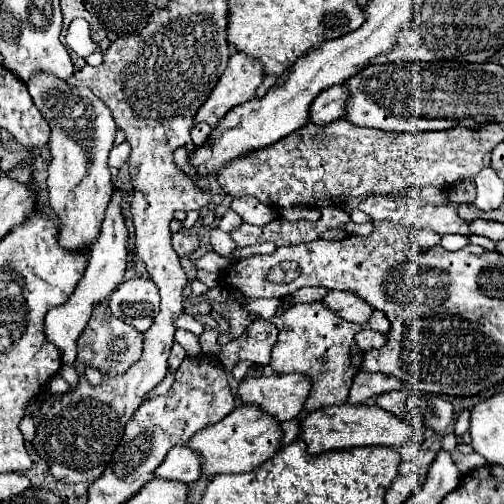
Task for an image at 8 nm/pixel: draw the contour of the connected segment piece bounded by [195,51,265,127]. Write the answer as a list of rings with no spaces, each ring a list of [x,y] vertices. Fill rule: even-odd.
[[[231,51],[227,69],[213,87],[209,99],[201,105],[195,121],[205,121],[211,127],[233,107],[255,99],[257,87],[263,83],[263,63],[243,51]]]

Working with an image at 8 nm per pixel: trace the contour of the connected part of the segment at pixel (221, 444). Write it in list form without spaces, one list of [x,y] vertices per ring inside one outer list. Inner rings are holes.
[[[241,403],[219,423],[191,437],[189,447],[203,455],[203,473],[211,477],[217,473],[247,473],[257,469],[261,463],[265,463],[277,453],[277,449],[281,447],[281,439],[281,423],[275,417],[263,413],[259,405]]]

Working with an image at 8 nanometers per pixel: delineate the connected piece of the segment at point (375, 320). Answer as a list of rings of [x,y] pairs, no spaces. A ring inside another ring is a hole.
[[[375,311],[371,315],[371,319],[369,319],[369,327],[379,331],[379,333],[383,333],[383,335],[387,335],[389,333],[389,319],[381,311]]]

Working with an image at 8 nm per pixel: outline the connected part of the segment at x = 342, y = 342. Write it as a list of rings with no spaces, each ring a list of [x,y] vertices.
[[[323,301],[297,303],[285,313],[287,315],[277,317],[279,339],[271,355],[271,367],[277,373],[299,371],[313,379],[313,389],[305,403],[307,411],[347,403],[351,379],[359,371],[363,357],[363,351],[353,341],[353,335],[361,331],[361,325],[341,319]]]

